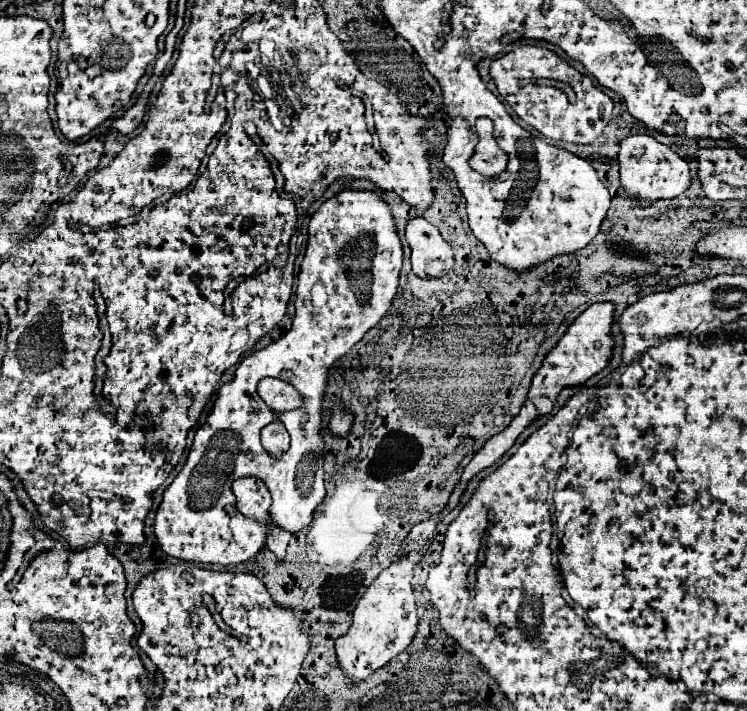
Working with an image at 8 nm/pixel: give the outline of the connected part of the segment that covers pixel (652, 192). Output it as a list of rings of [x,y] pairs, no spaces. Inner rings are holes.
[[[633,135],[623,139],[617,161],[619,161],[619,181],[625,195],[637,201],[635,205],[641,207],[649,207],[659,199],[675,199],[691,185],[691,173],[687,161],[681,159],[673,149],[661,145],[649,135]]]

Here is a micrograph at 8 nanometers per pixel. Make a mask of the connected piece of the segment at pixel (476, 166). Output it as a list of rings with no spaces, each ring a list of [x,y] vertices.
[[[487,117],[477,119],[477,133],[479,133],[479,145],[473,153],[473,159],[469,161],[469,167],[481,175],[499,175],[507,167],[507,153],[497,147],[497,141],[491,135],[491,121]]]

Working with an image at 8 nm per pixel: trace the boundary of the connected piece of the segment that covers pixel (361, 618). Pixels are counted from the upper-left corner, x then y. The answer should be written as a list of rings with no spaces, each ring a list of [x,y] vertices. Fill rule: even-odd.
[[[401,551],[401,555],[387,569],[383,569],[379,577],[367,587],[355,607],[351,629],[347,631],[347,635],[335,641],[339,665],[355,683],[381,669],[385,663],[405,651],[405,647],[416,634],[417,606],[411,589],[411,579],[413,567],[415,563],[419,563],[419,559],[421,553]]]

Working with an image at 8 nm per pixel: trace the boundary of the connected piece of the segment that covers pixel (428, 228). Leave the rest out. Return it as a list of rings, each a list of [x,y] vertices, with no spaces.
[[[423,217],[411,219],[407,223],[407,241],[411,245],[411,265],[413,273],[421,279],[427,279],[427,265],[431,261],[445,263],[447,269],[453,267],[453,251],[451,245],[441,237],[439,229],[425,221]]]

